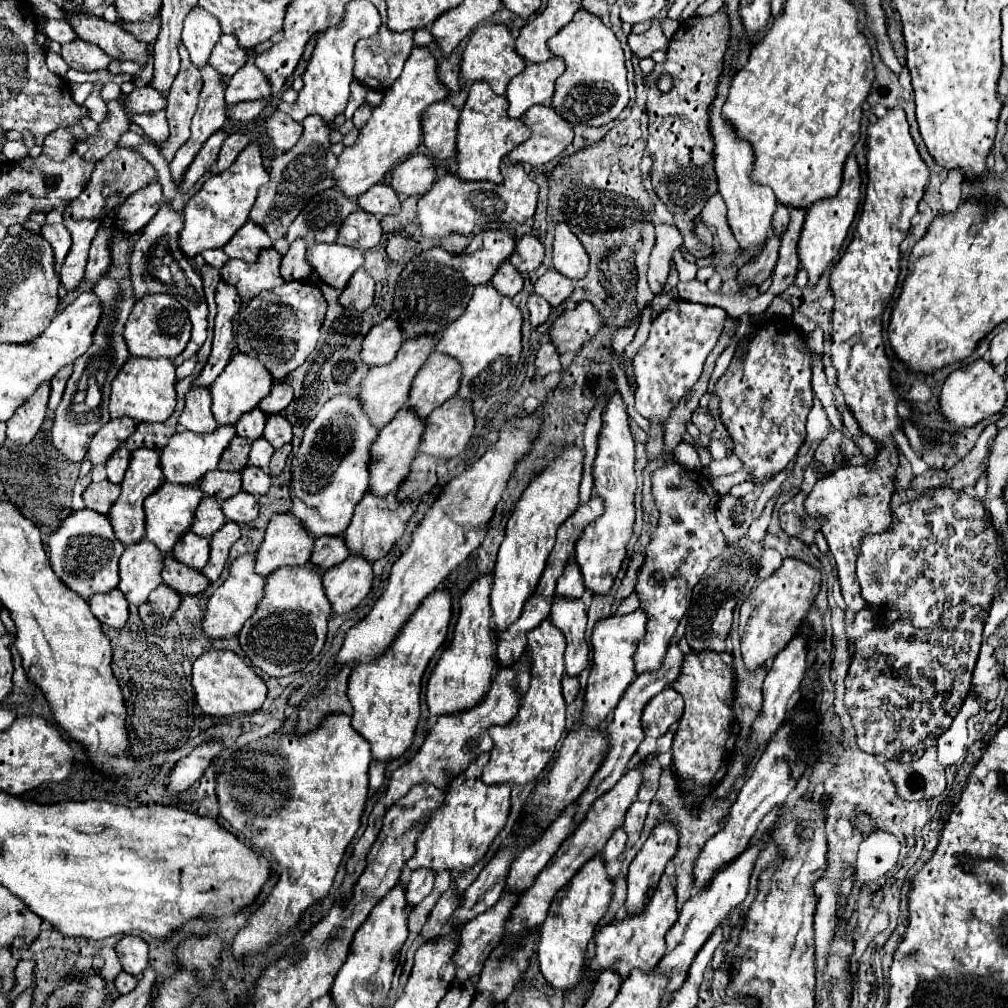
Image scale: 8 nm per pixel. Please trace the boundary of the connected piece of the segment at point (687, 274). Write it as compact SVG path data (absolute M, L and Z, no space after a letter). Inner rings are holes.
M682 253L674 255L674 265L676 265L676 269L678 269L678 275L680 275L680 279L682 279L682 281L692 281L692 279L696 277L696 271L698 271L696 263L690 263L690 261L686 261L686 259L682 257Z

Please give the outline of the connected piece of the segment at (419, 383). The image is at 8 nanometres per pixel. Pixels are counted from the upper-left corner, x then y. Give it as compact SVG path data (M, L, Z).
M432 353L412 381L406 407L418 411L418 417L428 417L428 413L454 397L458 385L460 365L444 353Z

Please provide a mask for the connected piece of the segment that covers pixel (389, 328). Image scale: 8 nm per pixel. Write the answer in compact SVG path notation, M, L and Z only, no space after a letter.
M386 319L366 333L360 349L360 359L370 367L388 365L396 357L396 351L400 349L402 341L404 337L398 321Z

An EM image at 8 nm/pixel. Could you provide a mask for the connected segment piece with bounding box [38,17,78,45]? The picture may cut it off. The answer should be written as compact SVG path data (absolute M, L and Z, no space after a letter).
M38 17L38 25L44 29L48 39L52 39L52 41L56 41L60 45L62 43L70 43L70 41L74 41L78 37L68 21L54 21L54 19Z

